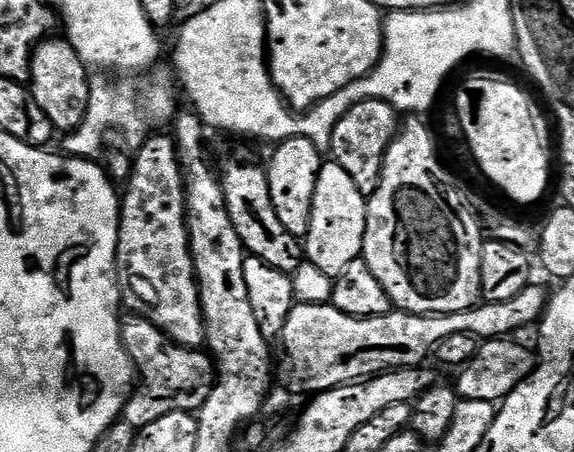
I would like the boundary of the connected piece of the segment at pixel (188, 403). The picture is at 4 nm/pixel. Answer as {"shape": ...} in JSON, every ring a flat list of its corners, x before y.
{"shape":[[146,314,126,316,121,323,121,337,137,372,137,386,123,411,122,422,138,429,169,413,198,412,217,382,217,368,206,350,175,343]]}

